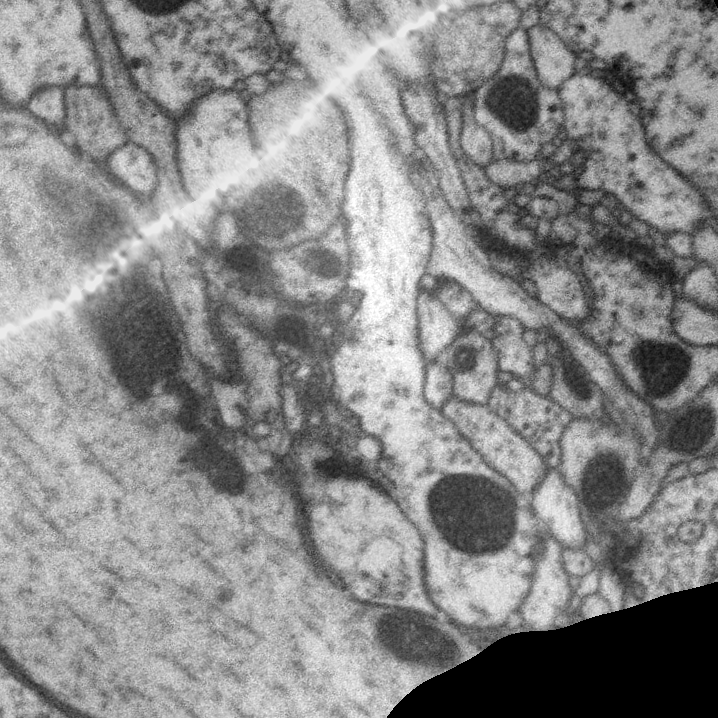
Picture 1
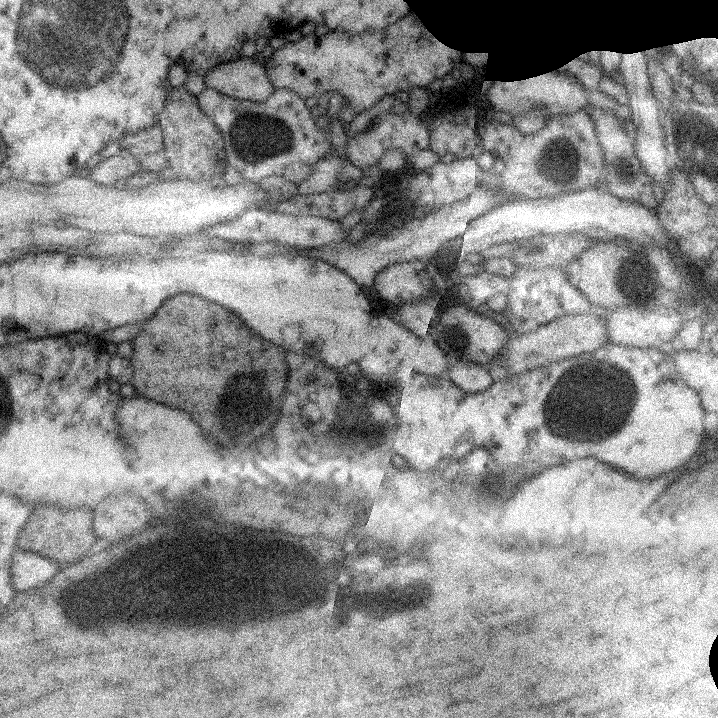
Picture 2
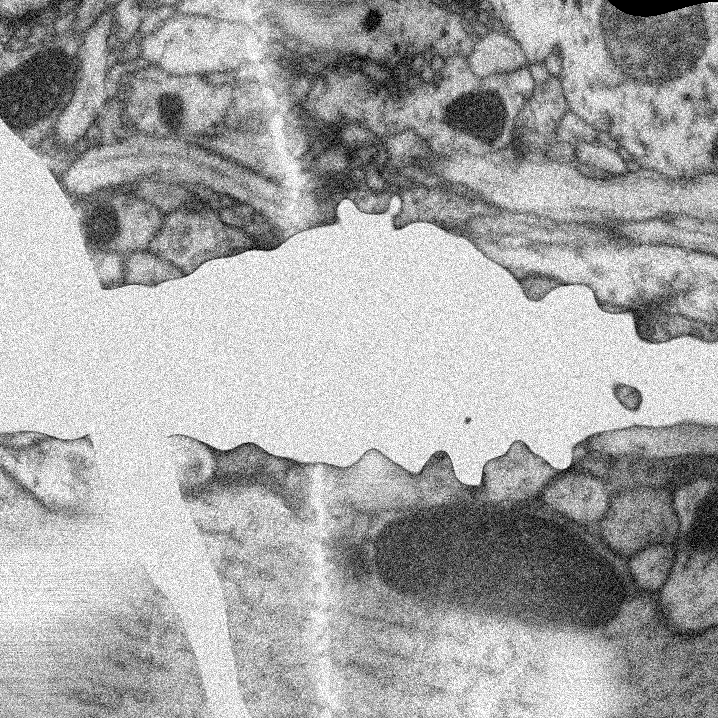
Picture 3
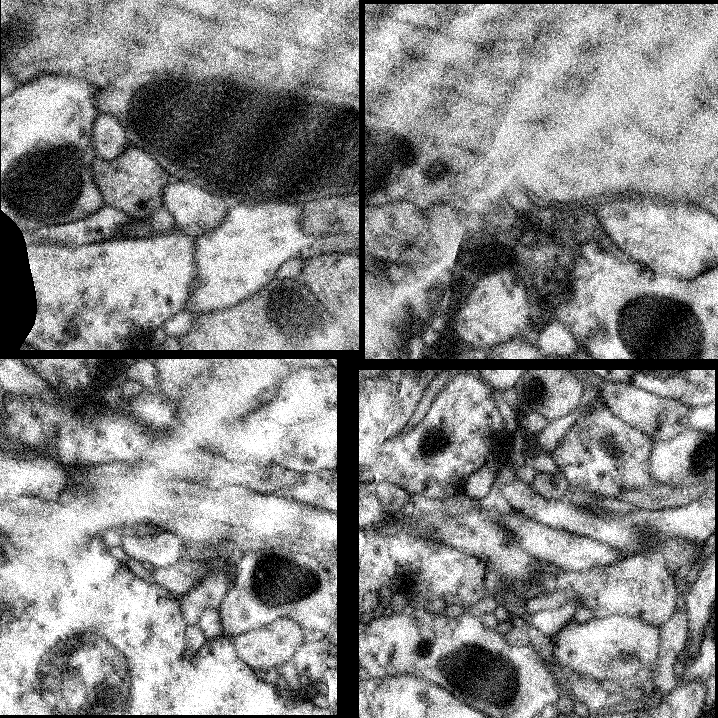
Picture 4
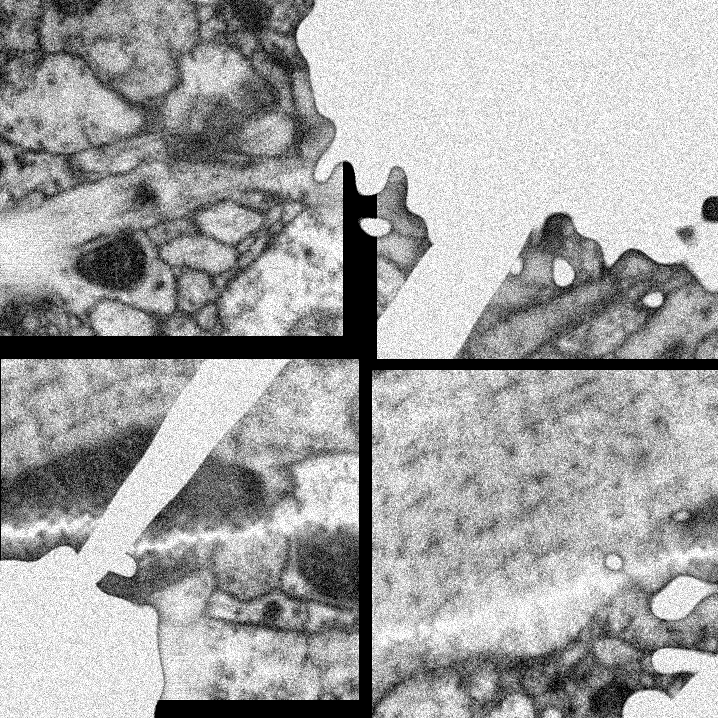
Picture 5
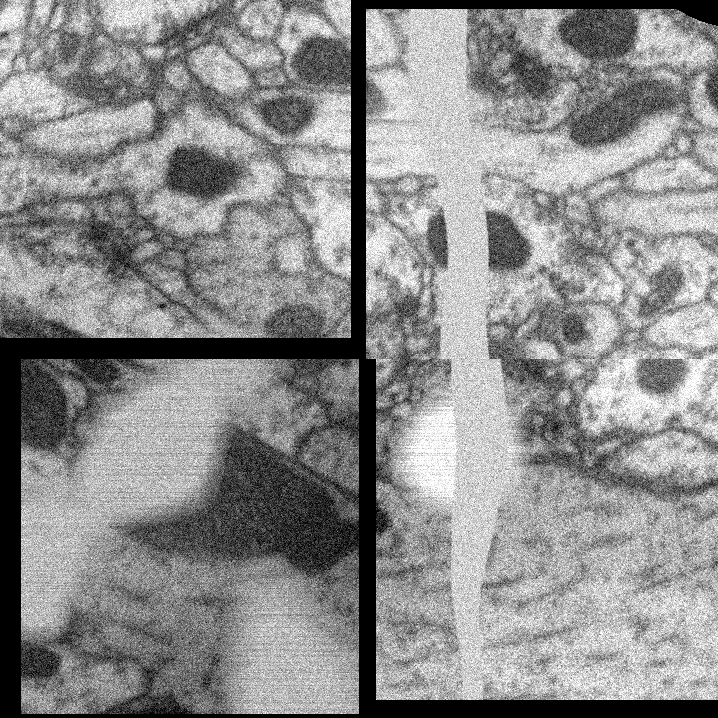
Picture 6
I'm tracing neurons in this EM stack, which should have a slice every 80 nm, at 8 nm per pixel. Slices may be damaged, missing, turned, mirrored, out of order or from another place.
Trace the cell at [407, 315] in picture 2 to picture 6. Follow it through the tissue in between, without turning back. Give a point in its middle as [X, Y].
[542, 356]

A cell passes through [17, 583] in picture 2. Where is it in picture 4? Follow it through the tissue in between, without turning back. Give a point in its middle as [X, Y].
[109, 140]

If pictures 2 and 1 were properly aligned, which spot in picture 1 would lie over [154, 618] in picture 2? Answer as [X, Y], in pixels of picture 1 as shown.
[68, 249]

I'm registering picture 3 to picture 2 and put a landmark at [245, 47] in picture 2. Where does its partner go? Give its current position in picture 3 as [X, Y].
[500, 25]

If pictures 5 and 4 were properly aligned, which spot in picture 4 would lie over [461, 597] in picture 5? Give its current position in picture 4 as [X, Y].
[658, 140]

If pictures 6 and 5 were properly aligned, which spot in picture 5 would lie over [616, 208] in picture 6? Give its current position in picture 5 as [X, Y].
[624, 289]

